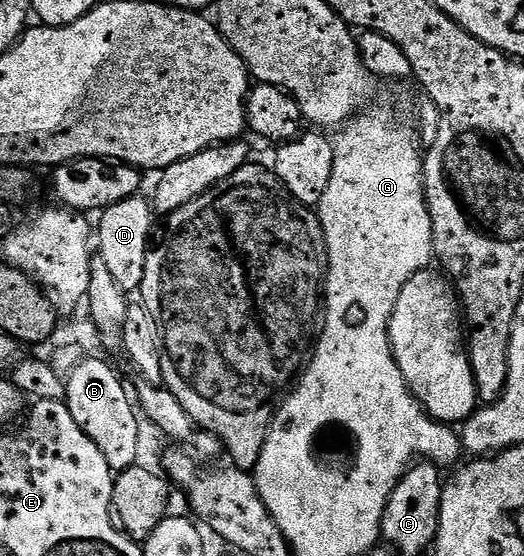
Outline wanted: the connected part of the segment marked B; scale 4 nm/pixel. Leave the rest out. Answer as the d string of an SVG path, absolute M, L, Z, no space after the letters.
M93 358L83 361L66 381L64 402L72 418L76 418L76 426L80 426L80 430L84 430L84 434L88 434L92 442L96 442L100 454L104 454L110 464L111 472L117 474L139 463L138 451L142 448L142 436L138 433L140 416L132 403L131 393L130 396L126 393L126 388L122 385L121 378L114 373L112 365Z

